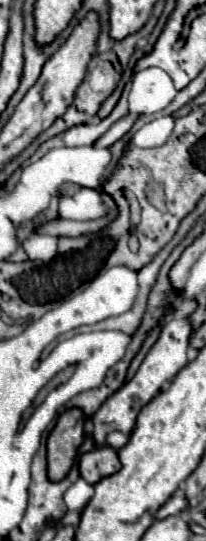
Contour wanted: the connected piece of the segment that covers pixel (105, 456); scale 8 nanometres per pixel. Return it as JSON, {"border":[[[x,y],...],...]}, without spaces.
{"border":[[[111,446],[95,448],[91,452],[85,452],[79,458],[79,472],[89,484],[95,484],[105,476],[115,474],[119,468],[121,464],[119,464],[117,452]]]}

